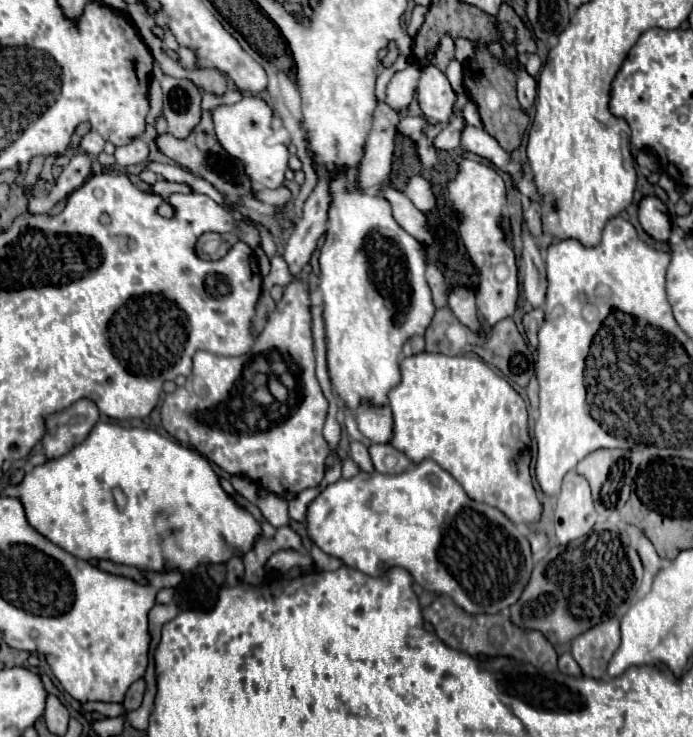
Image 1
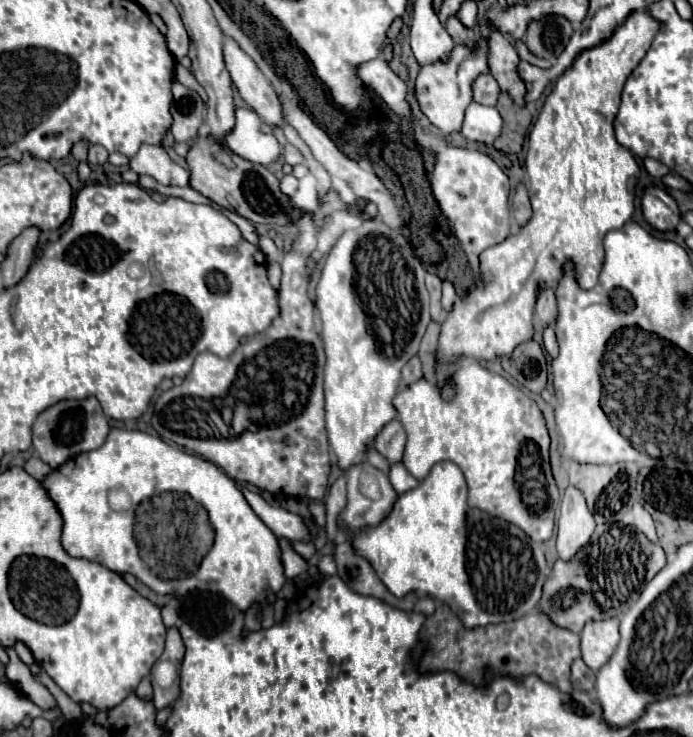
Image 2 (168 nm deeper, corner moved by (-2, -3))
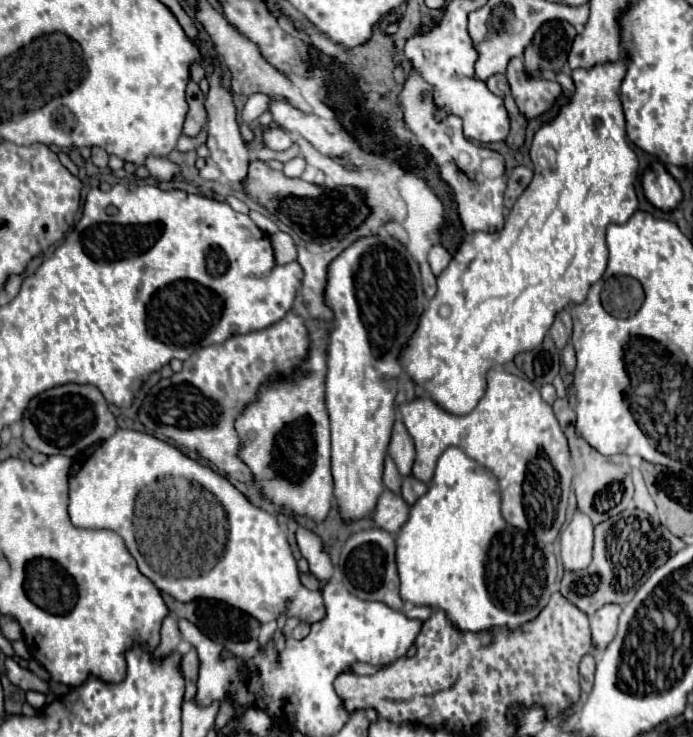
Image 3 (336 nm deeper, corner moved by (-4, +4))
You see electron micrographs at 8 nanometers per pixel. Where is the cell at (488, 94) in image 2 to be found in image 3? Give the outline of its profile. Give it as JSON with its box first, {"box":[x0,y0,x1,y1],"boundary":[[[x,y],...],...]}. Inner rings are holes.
{"box":[487,74,511,98],"boundary":[[[495,74],[495,76],[491,76],[491,78],[487,80],[487,88],[489,88],[493,94],[501,96],[501,98],[505,98],[507,94],[511,94],[511,88],[509,88],[509,82],[507,82],[507,76],[505,76],[505,74]]]}

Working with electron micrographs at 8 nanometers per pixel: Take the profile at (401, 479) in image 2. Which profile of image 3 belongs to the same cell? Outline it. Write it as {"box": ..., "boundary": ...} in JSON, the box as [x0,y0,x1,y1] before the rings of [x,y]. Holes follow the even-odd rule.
{"box":[403,476,427,506],"boundary":[[[413,476],[403,478],[403,500],[411,506],[411,502],[415,502],[415,498],[421,498],[427,492],[427,484],[415,480]]]}

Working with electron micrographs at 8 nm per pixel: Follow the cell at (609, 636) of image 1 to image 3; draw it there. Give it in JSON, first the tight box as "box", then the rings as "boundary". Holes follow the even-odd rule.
{"box":[591,604,621,650],"boundary":[[[607,604],[607,606],[599,608],[599,610],[591,616],[593,644],[595,644],[599,650],[605,650],[607,644],[611,642],[611,638],[615,638],[619,614],[621,614],[621,606],[619,606],[619,604]]]}

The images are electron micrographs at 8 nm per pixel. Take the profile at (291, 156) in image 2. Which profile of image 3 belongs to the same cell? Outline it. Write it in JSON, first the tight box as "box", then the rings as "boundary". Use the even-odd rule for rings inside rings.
{"box":[261,128,293,152],"boundary":[[[265,128],[261,140],[263,140],[263,144],[267,148],[277,150],[277,152],[285,150],[285,148],[289,148],[293,144],[293,140],[289,138],[289,134],[285,130],[281,130],[281,128]]]}

